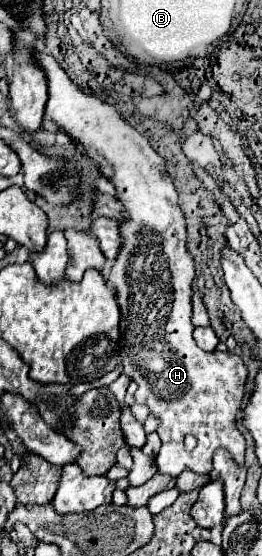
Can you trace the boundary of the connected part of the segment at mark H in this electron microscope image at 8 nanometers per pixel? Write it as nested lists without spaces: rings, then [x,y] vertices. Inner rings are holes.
[[[34,53],[34,61],[40,63],[40,69],[46,73],[48,81],[48,103],[44,111],[44,119],[54,121],[56,129],[68,137],[72,137],[78,145],[86,149],[94,149],[112,169],[108,181],[116,189],[116,199],[128,213],[128,219],[118,221],[120,237],[124,237],[124,245],[116,257],[116,263],[110,271],[110,285],[116,291],[116,301],[120,305],[120,361],[124,373],[138,383],[138,391],[134,395],[136,403],[146,405],[150,413],[160,421],[156,433],[162,439],[162,449],[156,455],[158,473],[166,473],[178,477],[178,473],[188,467],[194,473],[208,475],[212,471],[212,455],[216,449],[224,447],[230,451],[232,459],[244,465],[244,437],[236,429],[236,413],[240,409],[240,401],[244,395],[246,381],[246,365],[238,355],[232,353],[204,353],[198,349],[192,339],[194,325],[190,323],[192,315],[192,291],[190,283],[194,279],[194,261],[186,249],[186,223],[184,215],[178,207],[178,193],[172,185],[172,179],[166,171],[166,161],[150,147],[150,141],[140,135],[130,123],[122,119],[116,107],[106,101],[82,93],[60,63],[48,53]],[[194,435],[198,445],[192,453],[184,451],[184,437]]]

